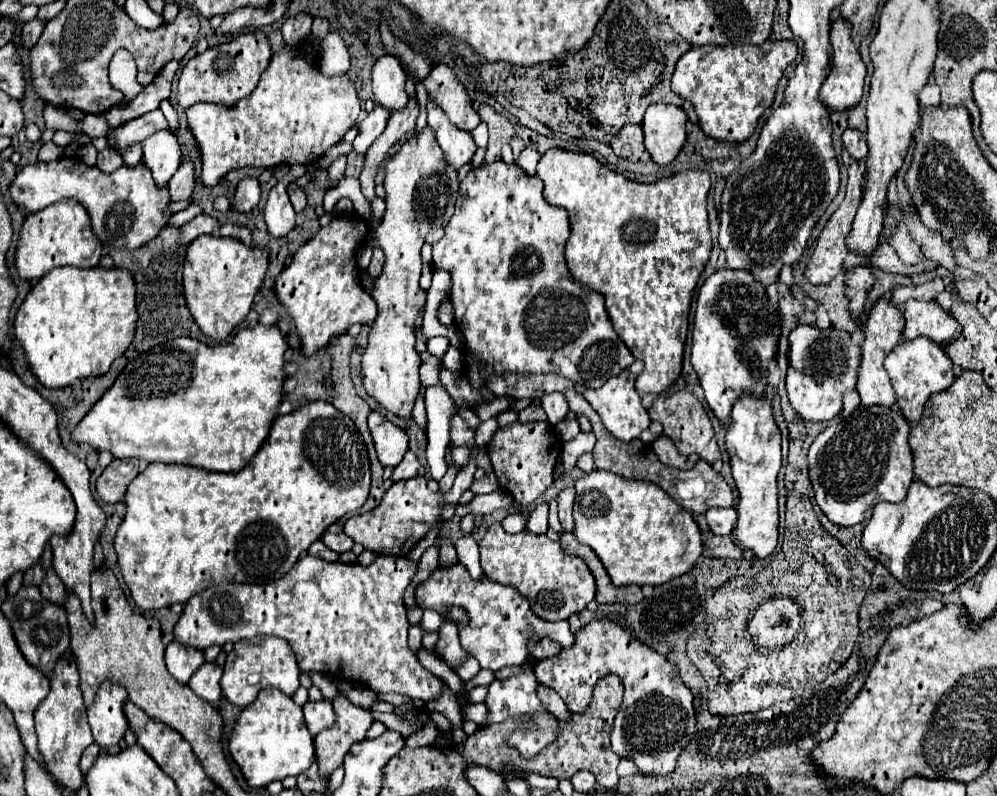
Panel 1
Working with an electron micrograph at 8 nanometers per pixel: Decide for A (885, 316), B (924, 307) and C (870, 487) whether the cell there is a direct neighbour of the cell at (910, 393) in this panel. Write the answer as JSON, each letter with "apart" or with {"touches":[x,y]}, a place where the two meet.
{"A":{"touches":[888,374]},"B":{"touches":[925,336]},"C":{"touches":[906,417]}}

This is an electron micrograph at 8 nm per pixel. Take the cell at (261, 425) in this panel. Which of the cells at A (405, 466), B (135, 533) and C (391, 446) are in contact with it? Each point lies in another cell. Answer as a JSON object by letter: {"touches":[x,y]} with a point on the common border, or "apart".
{"A":"apart","B":{"touches":[217,471]},"C":"apart"}

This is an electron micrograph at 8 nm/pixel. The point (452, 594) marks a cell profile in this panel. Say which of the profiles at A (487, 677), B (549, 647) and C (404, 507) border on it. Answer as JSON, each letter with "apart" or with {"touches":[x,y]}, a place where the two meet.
{"A":{"touches":[487,668]},"B":{"touches":[541,637]},"C":"apart"}

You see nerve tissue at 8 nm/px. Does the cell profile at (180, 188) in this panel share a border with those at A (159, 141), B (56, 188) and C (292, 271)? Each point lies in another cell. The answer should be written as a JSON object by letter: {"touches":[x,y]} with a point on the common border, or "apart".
{"A":{"touches":[173,174]},"B":{"touches":[168,194]},"C":"apart"}

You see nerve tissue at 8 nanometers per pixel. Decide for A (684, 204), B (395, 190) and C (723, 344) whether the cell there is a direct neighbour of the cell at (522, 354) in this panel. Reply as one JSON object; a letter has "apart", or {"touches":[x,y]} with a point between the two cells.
{"A":{"touches":[573,275]},"B":{"touches":[454,205]},"C":"apart"}

